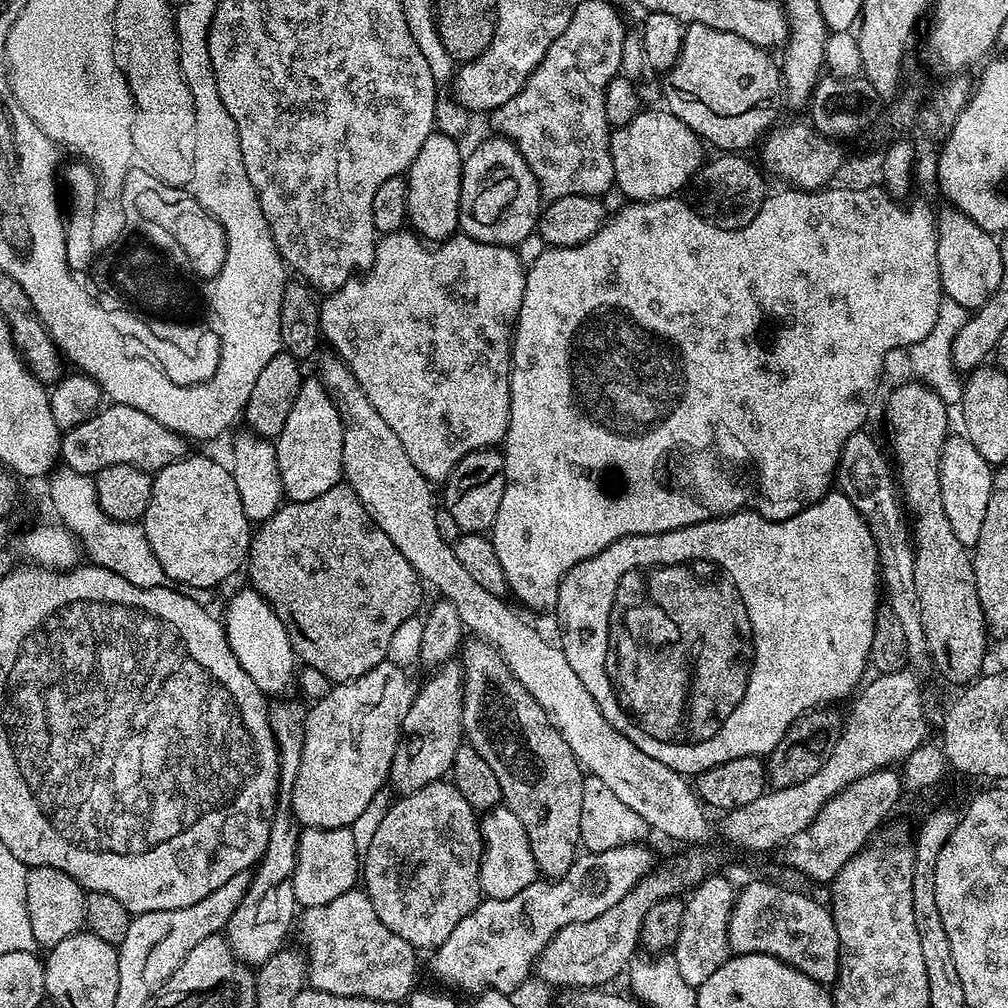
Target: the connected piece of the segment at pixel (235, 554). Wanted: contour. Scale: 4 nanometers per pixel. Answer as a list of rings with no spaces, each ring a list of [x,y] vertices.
[[[189,454],[183,460],[175,460],[170,466],[166,466],[161,472],[155,473],[152,477],[152,493],[150,494],[150,506],[146,506],[142,517],[142,527],[146,538],[150,542],[150,550],[162,562],[166,570],[169,581],[173,585],[190,588],[211,588],[219,589],[218,586],[223,580],[228,580],[236,571],[245,567],[248,558],[248,546],[252,543],[252,532],[250,531],[250,521],[246,518],[246,510],[242,510],[242,498],[238,498],[238,486],[234,486],[234,478],[227,467],[224,468],[216,460],[211,460],[208,456],[195,456]]]

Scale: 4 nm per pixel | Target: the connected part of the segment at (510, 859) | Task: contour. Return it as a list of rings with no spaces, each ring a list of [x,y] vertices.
[[[497,806],[483,813],[479,821],[483,852],[480,856],[480,880],[483,895],[489,900],[509,900],[518,894],[518,890],[526,890],[538,878],[534,854],[530,851],[530,842],[526,838],[526,830],[522,830],[522,822],[506,806]]]

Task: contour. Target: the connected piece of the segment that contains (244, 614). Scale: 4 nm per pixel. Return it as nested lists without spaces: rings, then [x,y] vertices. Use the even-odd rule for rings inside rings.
[[[244,586],[241,592],[236,592],[228,600],[228,609],[222,615],[222,623],[224,625],[224,633],[228,635],[230,642],[230,650],[234,650],[234,658],[238,658],[238,662],[242,666],[242,670],[246,670],[246,674],[250,674],[250,678],[254,682],[254,686],[258,686],[258,690],[264,693],[265,697],[276,698],[284,692],[288,687],[293,687],[294,677],[298,672],[298,657],[296,651],[292,648],[292,639],[288,636],[288,627],[278,618],[278,614],[268,604],[263,596],[256,593],[256,589],[251,586]]]

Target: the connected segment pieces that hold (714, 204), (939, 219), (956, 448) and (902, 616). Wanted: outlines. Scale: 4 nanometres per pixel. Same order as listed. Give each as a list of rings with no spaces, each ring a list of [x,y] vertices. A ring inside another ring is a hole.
[[[716,154],[713,160],[711,157],[707,163],[696,171],[695,176],[690,181],[690,193],[692,192],[690,200],[703,220],[709,220],[710,223],[719,228],[744,228],[754,218],[754,214],[758,214],[766,195],[763,180],[765,177],[762,175],[761,169],[757,165],[756,169],[747,160],[748,158],[744,154]]]
[[[944,206],[936,216],[936,253],[940,286],[947,299],[967,310],[975,310],[998,290],[998,282],[1002,282],[999,239],[954,207]]]
[[[964,434],[949,435],[940,451],[940,473],[938,482],[942,484],[942,506],[946,506],[946,518],[950,518],[958,542],[971,550],[978,542],[982,530],[982,521],[986,519],[986,505],[990,503],[993,465],[982,458],[978,450]]]
[[[866,430],[855,432],[843,444],[836,464],[837,489],[850,499],[863,516],[875,540],[877,565],[880,569],[886,604],[899,619],[906,639],[907,665],[918,674],[933,669],[925,631],[922,629],[922,604],[914,579],[915,547],[904,515],[896,478],[887,455]]]

